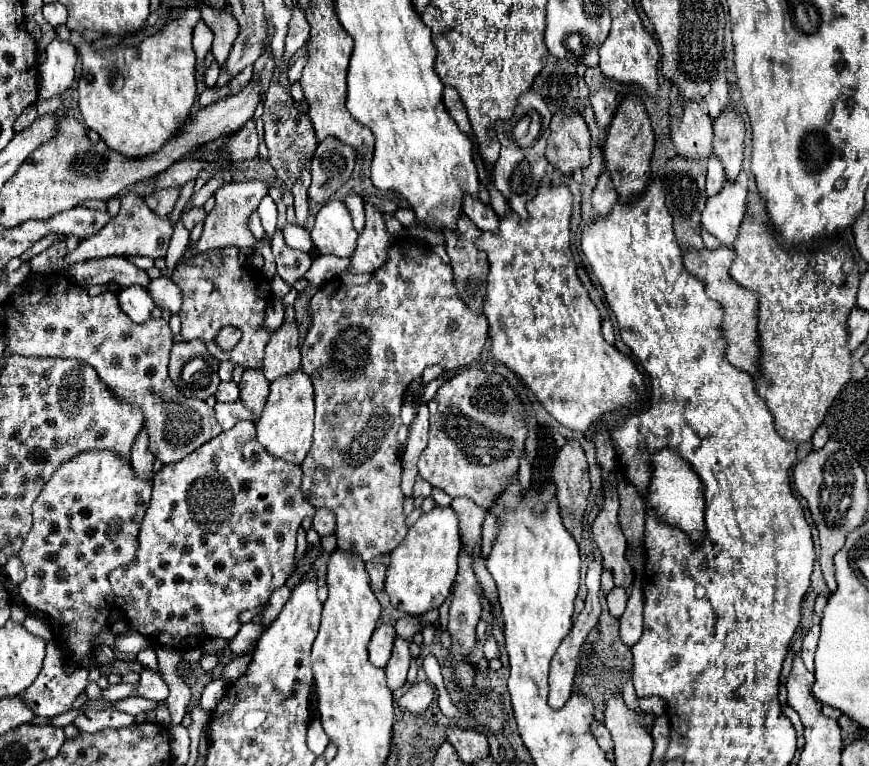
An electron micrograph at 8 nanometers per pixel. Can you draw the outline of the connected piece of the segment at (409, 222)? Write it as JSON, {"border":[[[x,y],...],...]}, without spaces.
{"border":[[[401,208],[395,212],[395,218],[403,224],[403,228],[409,228],[409,226],[415,226],[415,224],[421,224],[417,218],[415,218],[415,212],[409,210],[409,208]]]}

